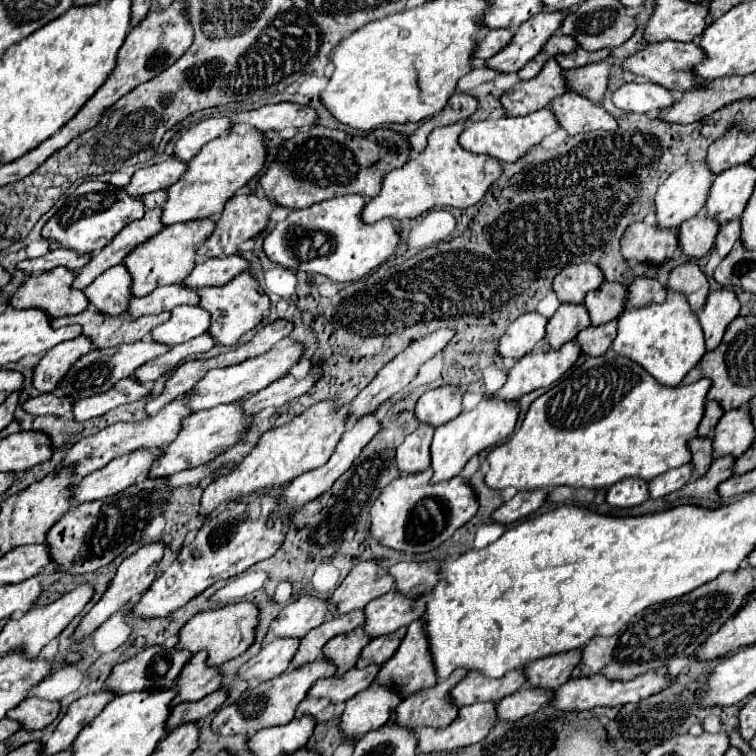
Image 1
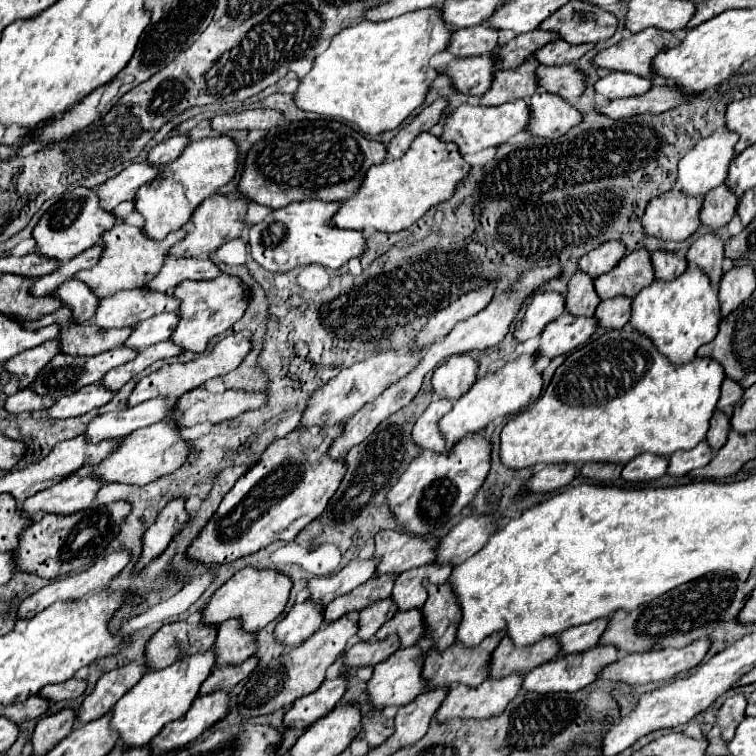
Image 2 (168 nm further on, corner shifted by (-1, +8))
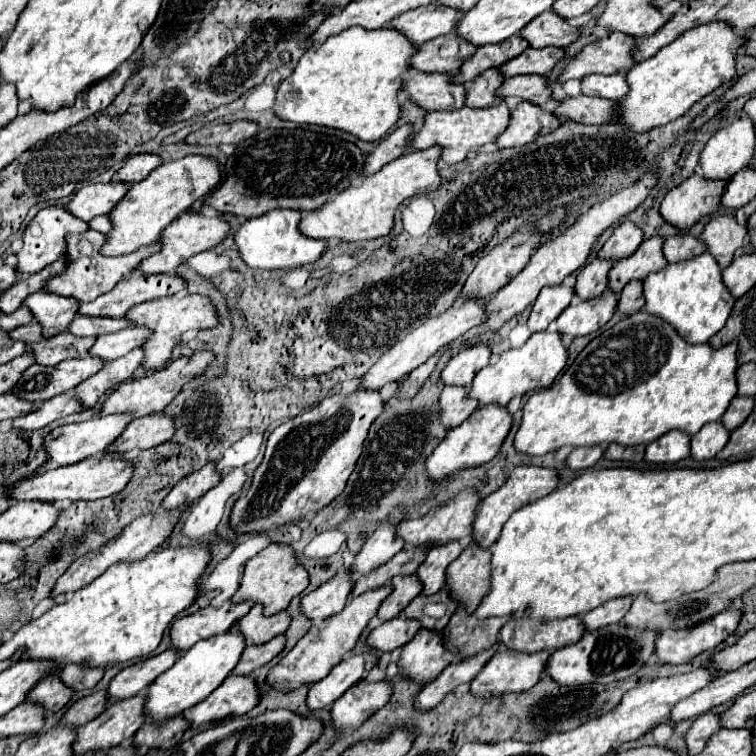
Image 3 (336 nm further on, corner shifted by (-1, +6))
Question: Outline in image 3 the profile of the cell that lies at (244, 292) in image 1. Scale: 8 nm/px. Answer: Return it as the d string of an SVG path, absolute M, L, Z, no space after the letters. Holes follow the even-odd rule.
M173 295L173 297L163 297L163 299L139 303L137 307L131 307L131 311L127 311L125 319L129 319L133 325L139 325L139 327L145 327L151 331L149 339L141 345L141 349L145 353L145 357L141 361L143 371L159 369L161 363L171 357L173 347L181 343L183 333L209 329L209 327L217 325L215 309L213 309L211 301L203 295Z

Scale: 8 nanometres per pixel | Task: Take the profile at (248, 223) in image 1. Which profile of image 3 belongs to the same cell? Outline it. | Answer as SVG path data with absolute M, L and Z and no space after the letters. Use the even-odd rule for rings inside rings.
M185 213L183 217L169 223L169 227L165 227L165 231L159 237L161 249L157 253L153 253L151 257L143 259L137 267L137 271L141 271L143 275L159 275L159 273L175 271L191 255L207 251L207 249L215 247L217 243L221 243L223 237L227 237L227 231L229 231L229 223L225 223L221 217L205 217L205 215Z

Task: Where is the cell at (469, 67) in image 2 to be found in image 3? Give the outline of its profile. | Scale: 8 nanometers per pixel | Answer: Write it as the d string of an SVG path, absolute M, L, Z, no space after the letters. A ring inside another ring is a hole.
M413 73L403 83L403 91L425 111L461 109L465 99L465 85L455 85L449 79L451 75Z

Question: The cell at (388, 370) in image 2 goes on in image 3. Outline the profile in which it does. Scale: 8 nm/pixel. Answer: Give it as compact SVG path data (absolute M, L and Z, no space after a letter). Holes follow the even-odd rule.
M465 299L461 303L457 303L455 307L447 309L445 313L427 319L421 327L413 329L403 341L399 341L393 349L389 349L363 377L363 387L371 387L371 389L383 389L383 385L391 383L391 381L399 381L401 377L409 375L413 369L417 369L419 365L423 365L429 357L433 357L441 347L449 345L451 341L459 339L463 333L467 333L469 329L481 325L487 319L487 299Z

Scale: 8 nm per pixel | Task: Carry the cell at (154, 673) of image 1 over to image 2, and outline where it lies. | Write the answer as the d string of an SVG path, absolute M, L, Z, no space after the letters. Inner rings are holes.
M185 621L163 625L145 647L147 671L159 671L187 655L205 653L215 641L215 629L203 623L189 625Z

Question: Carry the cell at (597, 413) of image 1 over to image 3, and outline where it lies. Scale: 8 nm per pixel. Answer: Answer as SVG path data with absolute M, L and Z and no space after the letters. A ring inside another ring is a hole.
M645 309L633 313L633 315L627 315L623 317L617 325L613 325L611 329L605 329L601 335L597 335L579 355L577 359L573 361L573 365L551 385L551 387L545 387L545 389L539 389L535 391L527 405L525 405L525 413L523 413L523 421L521 421L521 427L515 435L515 447L523 453L529 453L529 455L545 455L549 451L555 451L559 447L565 447L565 445L575 445L575 447L583 447L583 445L609 445L609 443L621 443L621 445L641 445L641 443L651 443L655 439L659 439L661 435L665 435L667 431L671 429L679 429L679 431L685 431L689 435L695 435L705 423L711 423L711 421L719 421L723 417L723 413L727 411L731 399L737 395L737 343L731 341L727 343L725 347L709 347L709 343L699 343L699 345L691 345L687 343L679 333L677 329L667 323L665 319L657 317L657 315L651 315L647 313Z

